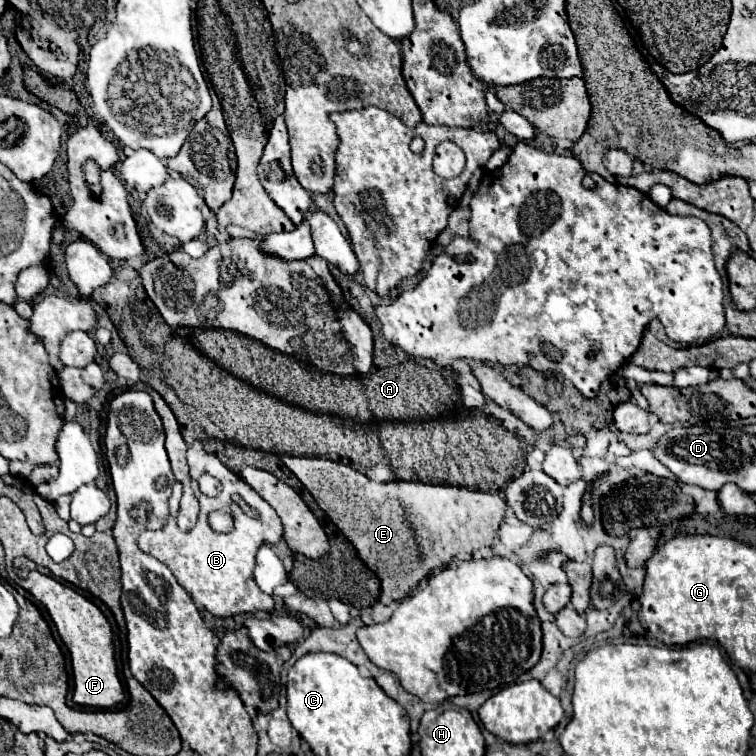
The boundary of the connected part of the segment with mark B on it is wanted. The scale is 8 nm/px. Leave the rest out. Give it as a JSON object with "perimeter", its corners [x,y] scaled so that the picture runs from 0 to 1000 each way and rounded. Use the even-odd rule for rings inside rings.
{"perimeter":[[[257,582],[249,590],[249,616],[251,616],[251,630],[254,630],[254,646],[265,664],[265,683],[262,683],[259,696],[251,704],[241,704],[233,693],[238,656],[241,656],[241,640],[233,638],[230,651],[225,656],[222,693],[206,704],[188,704],[183,712],[183,725],[188,730],[204,735],[214,746],[220,746],[228,754],[228,759],[235,765],[235,770],[251,783],[257,796],[262,802],[270,802],[275,810],[280,810],[288,817],[336,812],[339,807],[360,810],[364,802],[362,792],[341,778],[341,772],[336,770],[336,762],[333,762],[333,751],[336,751],[336,735],[347,720],[376,717],[376,698],[373,698],[370,683],[362,677],[362,672],[357,672],[357,667],[352,661],[347,661],[347,656],[331,640],[325,640],[315,627],[302,622],[283,601],[272,598],[270,587],[265,582]],[[267,627],[286,630],[294,638],[296,653],[288,653],[283,659],[267,653],[262,646],[262,632]],[[310,653],[315,653],[325,664],[331,677],[336,677],[336,680],[328,680],[325,672],[310,669],[307,667]],[[286,672],[288,675],[317,675],[317,696],[312,696],[310,701],[304,701],[299,706],[280,701],[275,693],[275,680],[278,680],[278,675],[286,675]]]}

